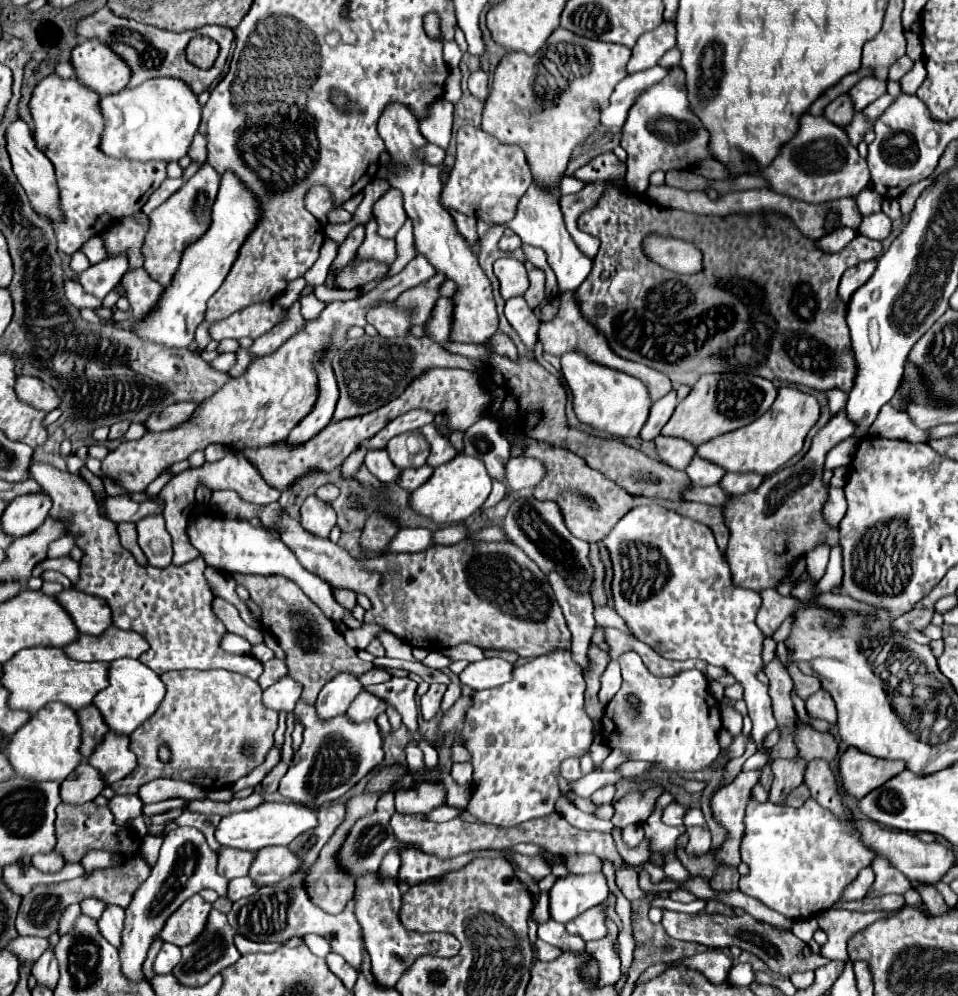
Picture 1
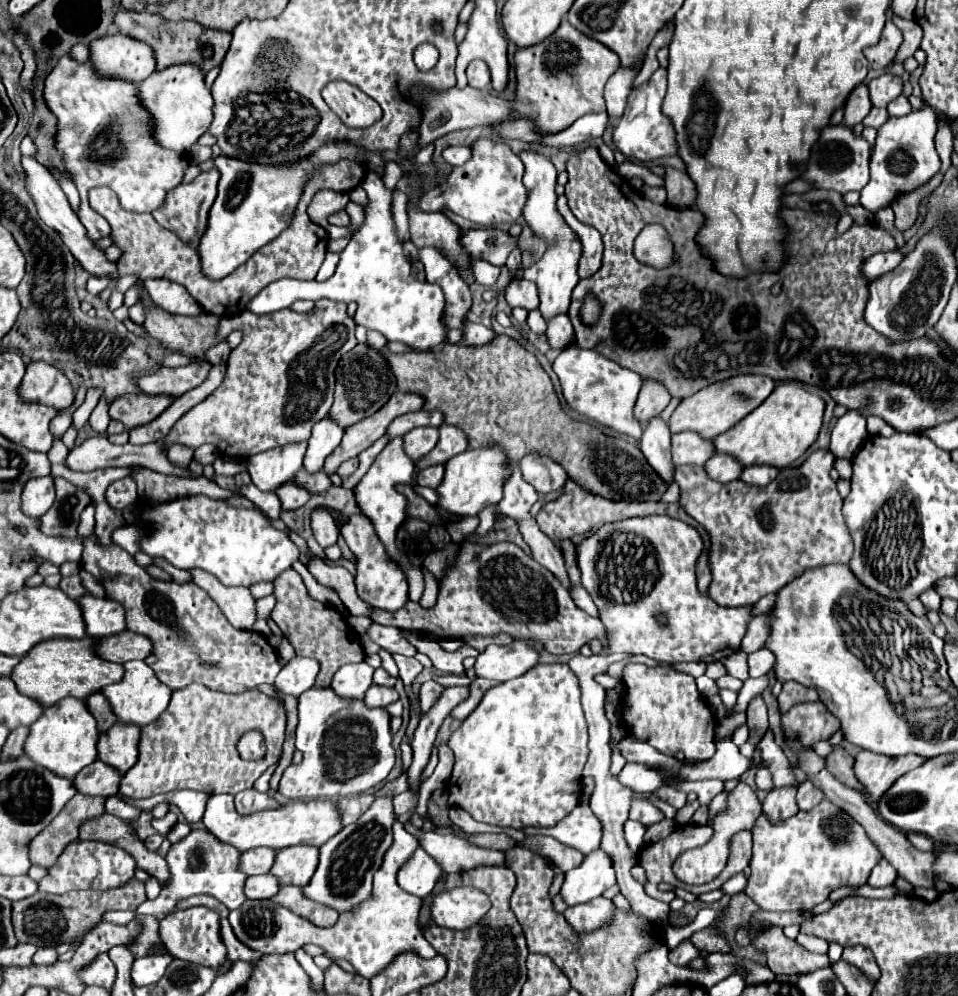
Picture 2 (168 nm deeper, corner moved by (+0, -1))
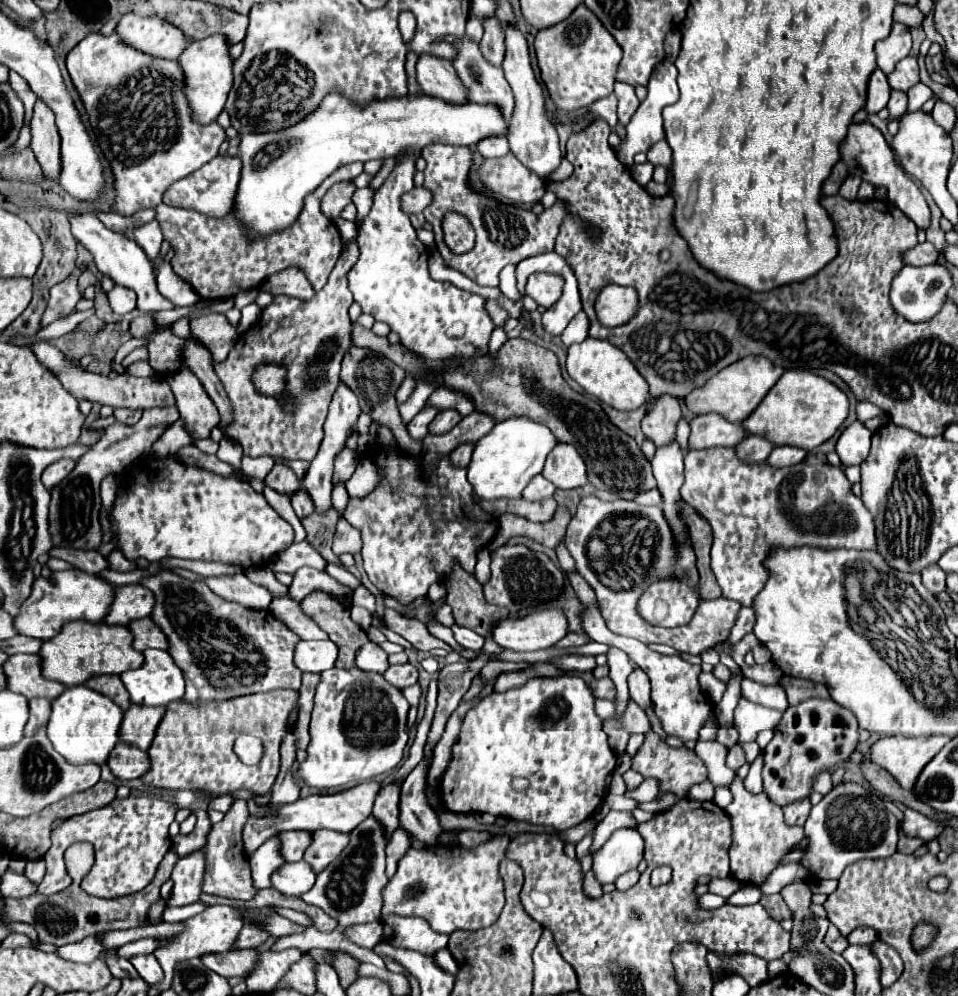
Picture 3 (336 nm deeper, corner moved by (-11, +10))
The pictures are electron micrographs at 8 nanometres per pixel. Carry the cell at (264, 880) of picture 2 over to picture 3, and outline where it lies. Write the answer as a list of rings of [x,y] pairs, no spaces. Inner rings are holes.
[[[291,862],[283,864],[279,870],[271,874],[273,888],[279,890],[281,894],[291,894],[291,896],[301,896],[305,894],[313,884],[315,884],[315,874],[307,866],[307,862]]]

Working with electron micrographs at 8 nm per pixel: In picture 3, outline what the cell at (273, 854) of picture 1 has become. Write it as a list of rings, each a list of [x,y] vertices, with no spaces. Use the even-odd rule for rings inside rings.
[[[315,830],[311,832],[311,844],[307,846],[303,860],[313,868],[315,874],[337,858],[337,854],[347,846],[347,834],[335,830]]]

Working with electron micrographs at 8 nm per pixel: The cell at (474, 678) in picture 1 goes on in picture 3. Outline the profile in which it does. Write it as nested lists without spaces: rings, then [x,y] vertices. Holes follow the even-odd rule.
[[[537,606],[525,618],[507,618],[493,630],[493,640],[503,650],[535,652],[555,646],[567,634],[567,620],[559,608]]]

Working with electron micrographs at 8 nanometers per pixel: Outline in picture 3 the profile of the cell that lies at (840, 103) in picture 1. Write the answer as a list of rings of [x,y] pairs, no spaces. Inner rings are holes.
[[[877,68],[871,78],[869,78],[869,84],[867,84],[867,102],[865,102],[865,110],[867,114],[877,114],[881,108],[887,106],[889,102],[889,94],[891,94],[891,88],[887,84],[887,78],[885,74]]]

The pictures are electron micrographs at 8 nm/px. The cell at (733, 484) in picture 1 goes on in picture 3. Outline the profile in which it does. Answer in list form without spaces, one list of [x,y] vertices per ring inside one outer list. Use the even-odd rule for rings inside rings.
[[[777,446],[777,448],[773,448],[773,452],[769,454],[767,464],[773,466],[773,468],[785,468],[785,466],[799,464],[805,456],[807,456],[807,452],[801,450],[801,448],[793,448],[793,446]]]

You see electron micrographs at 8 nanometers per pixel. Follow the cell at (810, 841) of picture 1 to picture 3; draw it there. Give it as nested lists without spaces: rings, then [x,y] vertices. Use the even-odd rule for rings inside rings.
[[[843,782],[815,804],[805,822],[805,838],[809,840],[801,858],[807,868],[807,880],[837,880],[845,866],[861,858],[887,858],[897,850],[897,818],[887,810],[881,794],[855,782]]]

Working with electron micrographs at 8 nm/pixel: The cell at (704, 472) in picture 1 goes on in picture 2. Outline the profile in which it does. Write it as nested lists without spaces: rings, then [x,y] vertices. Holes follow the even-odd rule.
[[[716,453],[706,463],[708,477],[712,477],[712,479],[716,479],[720,483],[728,483],[728,481],[738,479],[740,473],[742,473],[742,469],[744,467],[732,455],[726,455],[726,453]]]

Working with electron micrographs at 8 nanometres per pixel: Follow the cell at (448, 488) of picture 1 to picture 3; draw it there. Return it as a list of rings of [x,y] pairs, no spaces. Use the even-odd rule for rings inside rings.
[[[519,416],[497,422],[491,434],[483,436],[473,448],[473,456],[467,466],[467,480],[473,486],[473,494],[481,500],[519,498],[523,486],[541,472],[543,462],[555,444],[557,440],[551,430],[543,424],[529,422],[529,418]]]

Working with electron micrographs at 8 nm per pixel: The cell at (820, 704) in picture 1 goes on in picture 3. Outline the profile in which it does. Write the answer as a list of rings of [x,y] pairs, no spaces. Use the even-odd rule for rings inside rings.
[[[811,698],[787,708],[775,732],[779,734],[767,744],[763,756],[763,790],[767,790],[779,806],[807,798],[811,794],[811,778],[819,770],[841,766],[857,746],[857,718],[831,698]]]

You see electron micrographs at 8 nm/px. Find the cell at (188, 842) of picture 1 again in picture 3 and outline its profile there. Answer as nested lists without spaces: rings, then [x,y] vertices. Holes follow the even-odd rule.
[[[239,798],[235,806],[229,810],[229,814],[225,814],[225,818],[219,824],[211,826],[207,834],[207,842],[201,848],[201,852],[205,854],[203,892],[227,896],[227,898],[239,898],[239,900],[251,900],[257,894],[257,888],[253,886],[253,878],[251,878],[251,868],[247,864],[247,852],[241,840],[245,818],[247,818],[247,804],[245,798]]]

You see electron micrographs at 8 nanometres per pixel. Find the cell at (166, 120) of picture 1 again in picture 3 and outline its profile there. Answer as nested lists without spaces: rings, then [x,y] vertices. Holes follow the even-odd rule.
[[[213,34],[203,40],[189,42],[189,46],[183,50],[183,54],[177,62],[183,72],[183,84],[185,84],[183,94],[187,98],[193,122],[201,124],[201,126],[213,122],[221,114],[227,94],[233,86],[233,74],[231,74],[233,58],[229,56],[227,40],[221,34]]]

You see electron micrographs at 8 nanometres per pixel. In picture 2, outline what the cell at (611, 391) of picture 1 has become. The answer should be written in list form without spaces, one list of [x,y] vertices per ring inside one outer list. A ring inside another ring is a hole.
[[[576,345],[566,347],[552,363],[552,369],[560,379],[566,403],[574,411],[586,415],[588,419],[594,419],[604,427],[610,427],[618,433],[626,433],[636,441],[640,441],[643,429],[640,429],[640,423],[634,419],[632,411],[638,399],[638,391],[642,387],[642,379],[634,371],[622,369],[614,361],[600,357],[600,353],[590,349],[580,349]]]

